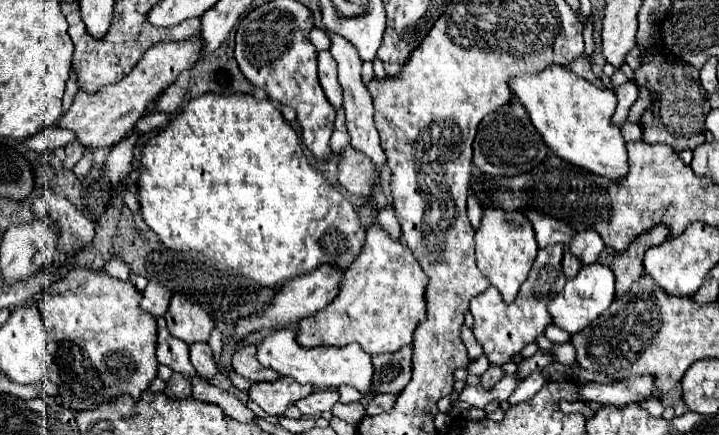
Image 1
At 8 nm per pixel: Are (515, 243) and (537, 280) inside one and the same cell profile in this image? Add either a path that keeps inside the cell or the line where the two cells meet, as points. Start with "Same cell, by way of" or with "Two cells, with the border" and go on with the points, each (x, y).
Two cells, with the border (491, 285), (500, 291), (502, 300), (506, 304), (513, 304), (519, 289), (526, 281), (534, 265), (539, 249)

